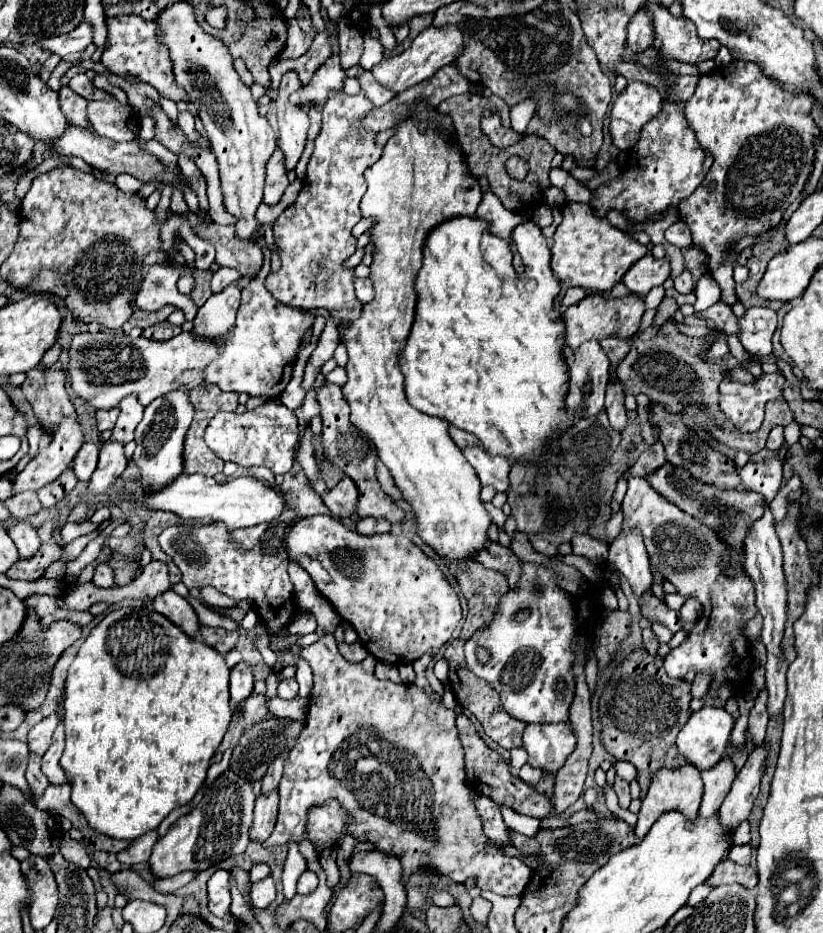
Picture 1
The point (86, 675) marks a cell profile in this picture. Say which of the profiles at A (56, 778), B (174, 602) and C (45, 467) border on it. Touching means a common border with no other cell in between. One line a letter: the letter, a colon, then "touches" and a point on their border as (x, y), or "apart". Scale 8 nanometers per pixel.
A: touches (62, 752)
B: touches (174, 624)
C: apart

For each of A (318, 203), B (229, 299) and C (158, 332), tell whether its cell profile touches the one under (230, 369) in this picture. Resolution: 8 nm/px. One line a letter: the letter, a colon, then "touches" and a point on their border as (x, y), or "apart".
A: touches (278, 300)
B: touches (232, 325)
C: touches (160, 340)

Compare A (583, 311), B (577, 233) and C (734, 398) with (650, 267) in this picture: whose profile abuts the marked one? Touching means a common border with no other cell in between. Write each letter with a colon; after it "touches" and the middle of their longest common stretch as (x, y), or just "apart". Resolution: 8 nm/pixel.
A: touches (637, 293)
B: touches (631, 266)
C: apart

